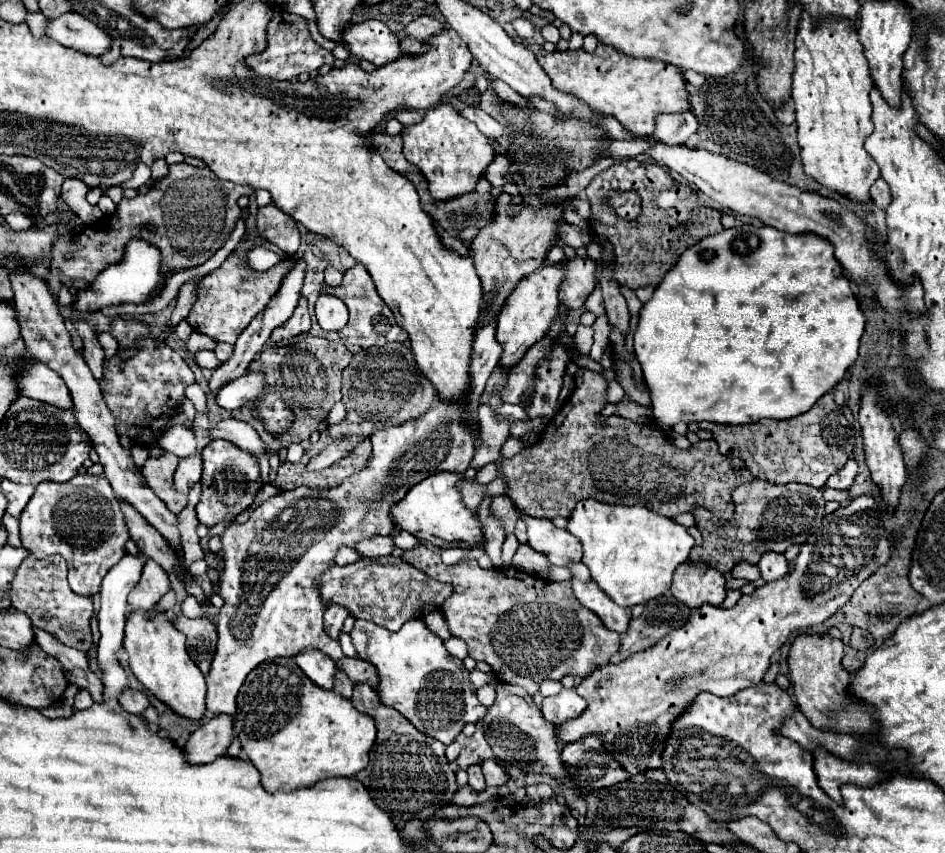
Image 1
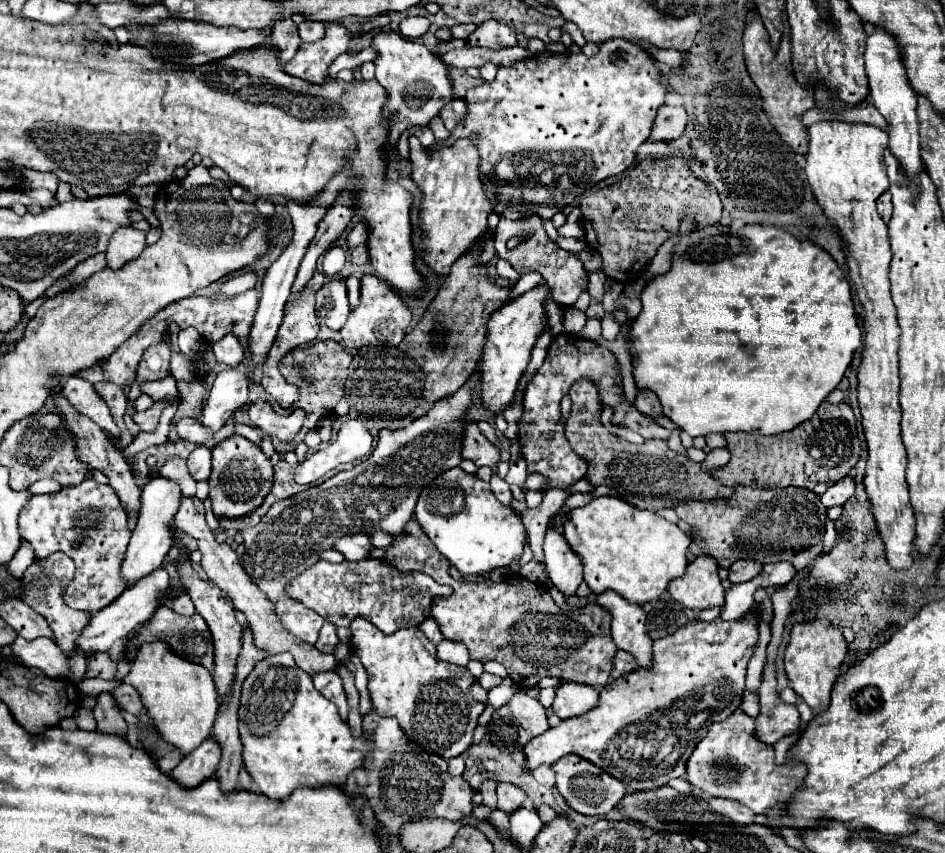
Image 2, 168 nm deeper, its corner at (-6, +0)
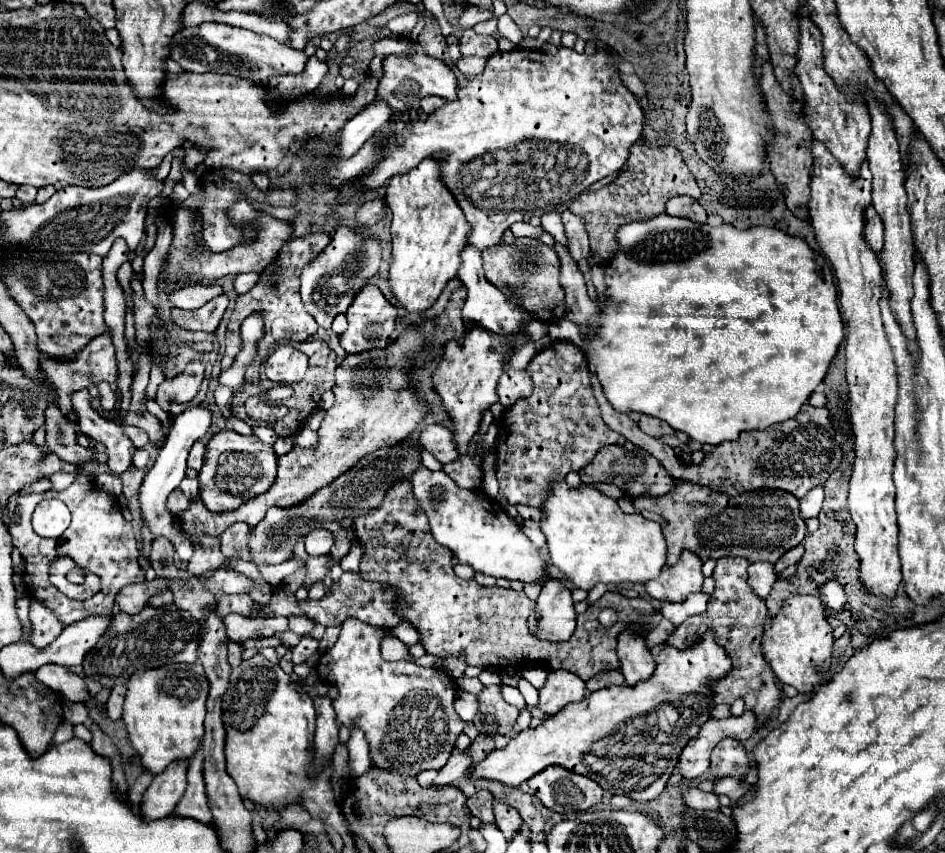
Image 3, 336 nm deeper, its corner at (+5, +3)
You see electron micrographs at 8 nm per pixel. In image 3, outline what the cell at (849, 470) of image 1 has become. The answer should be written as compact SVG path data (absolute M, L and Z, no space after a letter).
M812 488L812 492L808 492L808 496L804 496L800 500L800 518L804 518L804 520L816 518L822 508L822 502L824 502L824 490Z

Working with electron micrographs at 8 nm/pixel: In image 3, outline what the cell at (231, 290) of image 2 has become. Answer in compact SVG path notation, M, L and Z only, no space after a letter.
M192 284L184 286L180 290L174 290L170 294L170 308L180 310L196 310L204 306L208 300L222 294L222 288L218 284Z

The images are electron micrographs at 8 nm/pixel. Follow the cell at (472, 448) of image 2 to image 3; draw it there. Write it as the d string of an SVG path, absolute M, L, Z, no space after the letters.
M440 424L424 426L422 432L418 434L416 444L428 450L440 464L448 464L458 458L456 446L452 442L452 432L446 426L440 426Z

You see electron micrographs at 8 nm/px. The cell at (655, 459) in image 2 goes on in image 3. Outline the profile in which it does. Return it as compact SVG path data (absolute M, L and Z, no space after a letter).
M604 446L596 454L596 458L586 468L580 470L580 478L586 484L592 484L592 482L616 484L616 486L624 488L626 492L630 492L630 496L634 496L638 492L670 492L676 486L674 478L646 450L636 448L636 450L630 452L622 446Z

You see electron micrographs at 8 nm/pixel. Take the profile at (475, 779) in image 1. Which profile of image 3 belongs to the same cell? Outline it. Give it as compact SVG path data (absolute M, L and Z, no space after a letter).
M480 790L474 796L468 798L468 808L470 814L476 816L480 822L494 822L494 812L492 812L492 804L494 804L494 796L488 790Z

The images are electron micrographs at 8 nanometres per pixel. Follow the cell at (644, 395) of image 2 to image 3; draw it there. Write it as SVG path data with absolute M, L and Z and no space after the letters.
M640 416L640 424L638 426L642 428L644 434L648 434L652 438L662 438L662 436L674 434L674 430L666 422L662 422L658 418L652 418L652 416Z

